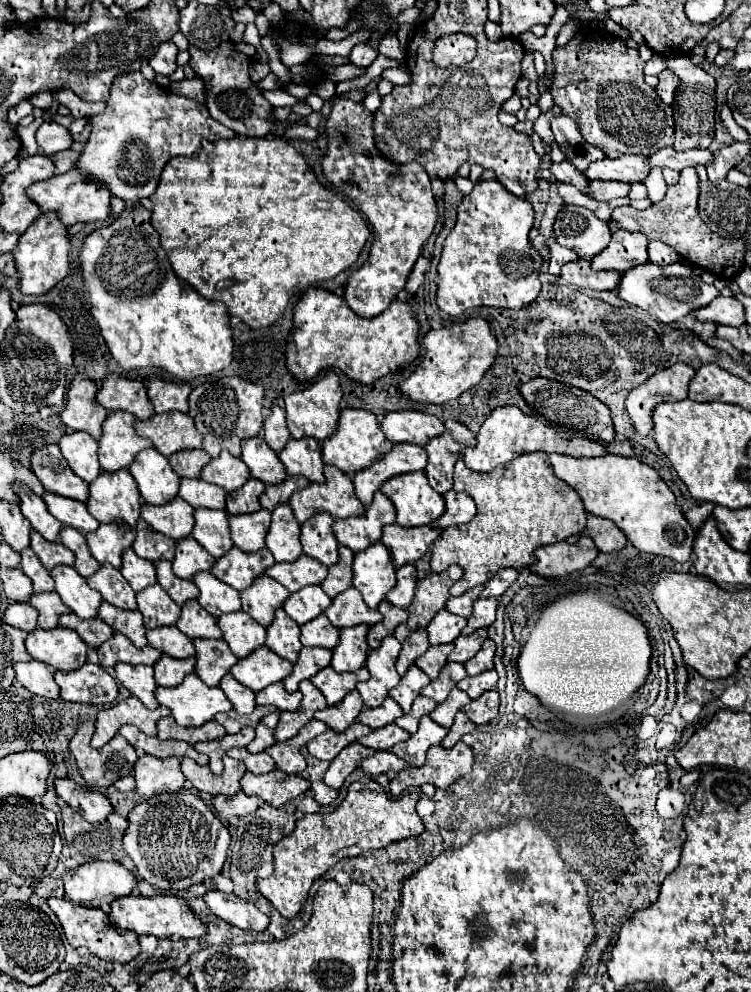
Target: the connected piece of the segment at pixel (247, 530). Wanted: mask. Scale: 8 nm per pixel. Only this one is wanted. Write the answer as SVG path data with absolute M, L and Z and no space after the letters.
M257 510L245 516L229 516L229 530L233 544L243 552L257 552L265 546L265 534L269 530L271 512Z

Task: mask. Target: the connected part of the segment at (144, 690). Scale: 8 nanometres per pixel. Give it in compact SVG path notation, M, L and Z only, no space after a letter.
M119 664L113 668L115 678L133 694L137 696L147 708L157 708L159 702L155 700L153 692L157 688L153 680L153 666L131 666L131 664Z

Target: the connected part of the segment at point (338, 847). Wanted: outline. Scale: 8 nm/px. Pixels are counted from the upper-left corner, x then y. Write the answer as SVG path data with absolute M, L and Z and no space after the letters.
M353 782L349 786L347 798L341 806L329 814L305 814L297 820L291 836L281 838L273 848L275 870L269 878L257 878L257 890L281 912L281 916L293 920L303 902L307 900L309 888L315 878L323 876L333 864L343 858L359 856L367 850L385 848L391 842L419 836L425 828L415 810L419 794L405 794L403 798L391 800L385 790L375 782Z

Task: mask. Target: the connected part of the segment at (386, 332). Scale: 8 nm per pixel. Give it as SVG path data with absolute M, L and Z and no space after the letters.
M309 288L293 312L293 334L287 340L287 368L297 380L311 380L321 368L337 366L351 380L371 384L419 358L419 322L409 302L395 298L383 314L361 318L341 296L323 288Z

